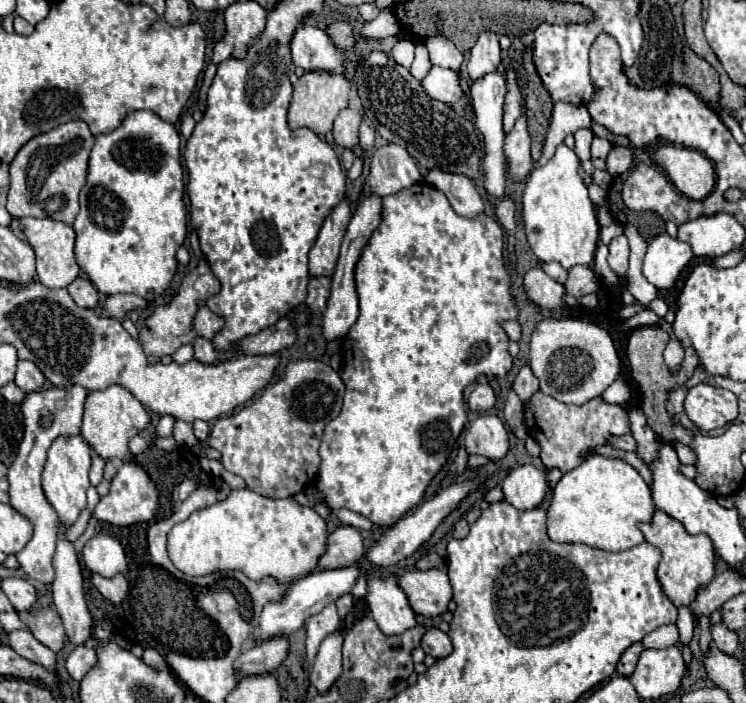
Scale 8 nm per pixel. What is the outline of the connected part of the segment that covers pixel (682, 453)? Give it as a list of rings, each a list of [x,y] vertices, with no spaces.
[[[675,442],[675,450],[677,450],[677,456],[681,460],[681,464],[697,464],[697,456],[695,456],[695,450],[683,442]]]

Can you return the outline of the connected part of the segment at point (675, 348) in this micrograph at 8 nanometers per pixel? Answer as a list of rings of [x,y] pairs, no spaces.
[[[675,336],[669,340],[663,356],[665,356],[665,362],[667,362],[669,368],[677,368],[681,364],[681,360],[683,360],[683,346],[681,346],[681,342]]]

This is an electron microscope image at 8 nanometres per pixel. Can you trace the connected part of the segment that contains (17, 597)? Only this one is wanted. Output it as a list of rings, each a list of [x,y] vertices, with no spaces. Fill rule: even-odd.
[[[5,578],[1,586],[3,586],[3,592],[7,594],[9,602],[13,604],[13,608],[17,612],[33,610],[39,604],[39,594],[37,594],[35,586],[29,584],[27,580],[21,580],[21,578]]]

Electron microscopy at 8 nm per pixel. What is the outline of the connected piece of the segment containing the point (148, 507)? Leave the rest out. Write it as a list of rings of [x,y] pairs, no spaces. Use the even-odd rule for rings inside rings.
[[[123,464],[115,478],[111,480],[111,490],[107,496],[99,500],[99,504],[93,510],[93,518],[99,522],[109,522],[115,526],[131,526],[137,522],[147,522],[153,518],[157,510],[157,488],[153,486],[151,478],[143,468],[137,464]]]

